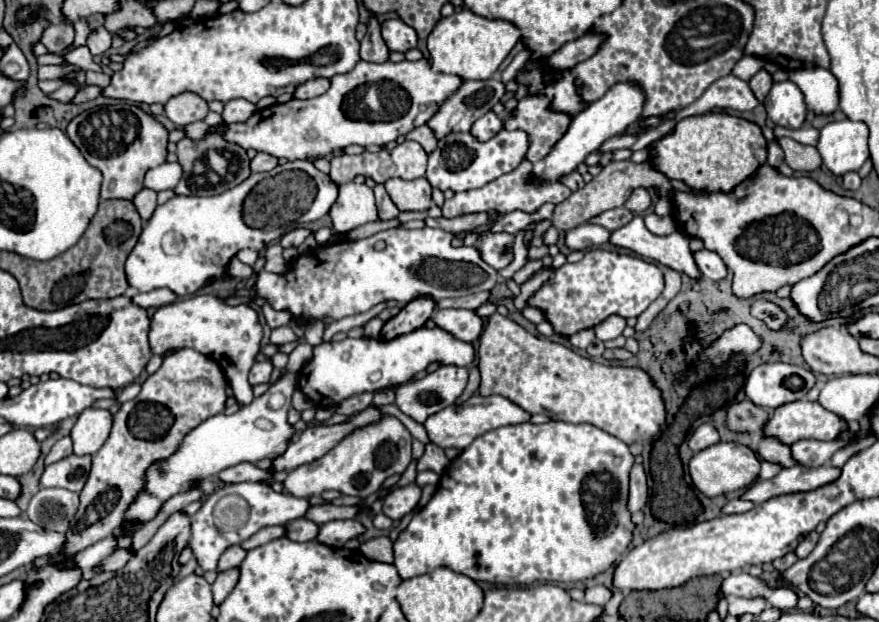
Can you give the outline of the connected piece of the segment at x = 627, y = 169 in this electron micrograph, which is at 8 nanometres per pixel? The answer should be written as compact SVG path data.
M630 160L626 162L610 162L608 166L604 166L600 170L600 174L596 178L592 178L584 188L572 192L570 198L566 198L564 202L560 202L554 210L554 218L552 218L552 224L560 230L560 232L568 232L584 222L588 222L590 218L606 212L606 210L612 210L612 208L618 208L626 202L626 198L632 194L634 188L658 188L662 198L666 200L672 200L672 186L670 186L670 180L656 172L654 168L650 168L646 162L642 164L634 164Z

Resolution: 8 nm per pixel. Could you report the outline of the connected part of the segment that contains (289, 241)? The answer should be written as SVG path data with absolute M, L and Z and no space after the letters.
M294 228L294 230L290 230L288 234L282 236L280 244L282 244L282 248L290 248L290 246L298 248L308 236L310 236L310 230L306 230L306 228Z

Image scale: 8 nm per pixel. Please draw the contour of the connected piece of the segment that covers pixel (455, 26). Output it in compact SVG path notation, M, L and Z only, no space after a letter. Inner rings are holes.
M472 10L454 12L448 18L440 18L428 36L428 52L432 70L444 74L456 74L462 80L488 80L498 70L500 62L508 56L514 44L520 40L520 30L506 20L488 20Z

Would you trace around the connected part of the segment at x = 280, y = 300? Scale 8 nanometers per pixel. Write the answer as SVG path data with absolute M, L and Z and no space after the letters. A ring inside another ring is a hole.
M398 228L398 230L378 232L370 238L356 240L356 242L350 242L350 240L336 242L328 248L316 248L308 254L298 256L296 268L292 264L290 270L282 276L262 270L258 276L258 292L256 294L266 298L272 304L272 308L276 308L276 310L288 308L294 318L308 322L310 318L320 320L324 316L330 316L334 320L340 320L344 316L362 314L362 312L368 312L372 306L376 306L380 302L388 302L388 300L408 304L410 300L418 298L420 294L430 296L434 300L442 300L442 298L456 298L456 296L468 296L474 292L492 290L496 280L498 280L498 272L492 266L484 264L484 260L480 258L480 254L474 246L454 248L450 242L452 242L452 234L444 232L440 228L420 228L420 230ZM376 240L384 240L386 248L374 250Z

